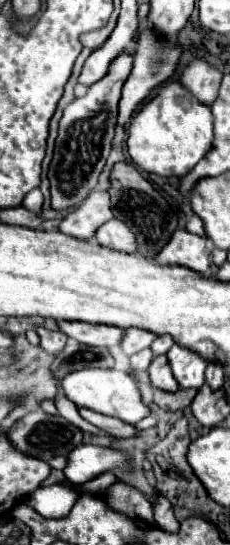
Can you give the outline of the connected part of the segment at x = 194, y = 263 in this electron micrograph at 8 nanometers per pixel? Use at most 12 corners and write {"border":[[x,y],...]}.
{"border":[[176,230],[158,264],[210,268],[206,238]]}

